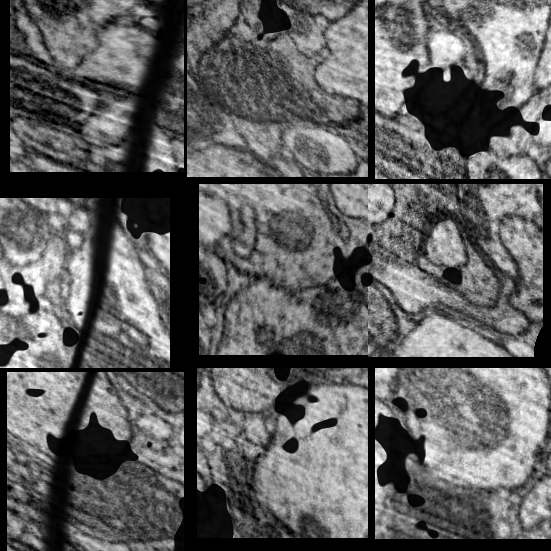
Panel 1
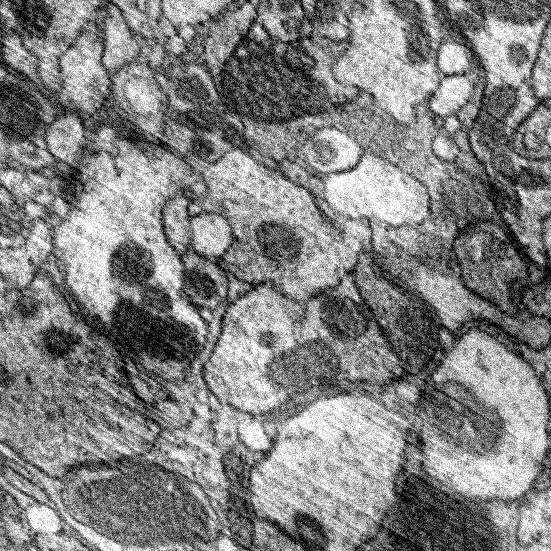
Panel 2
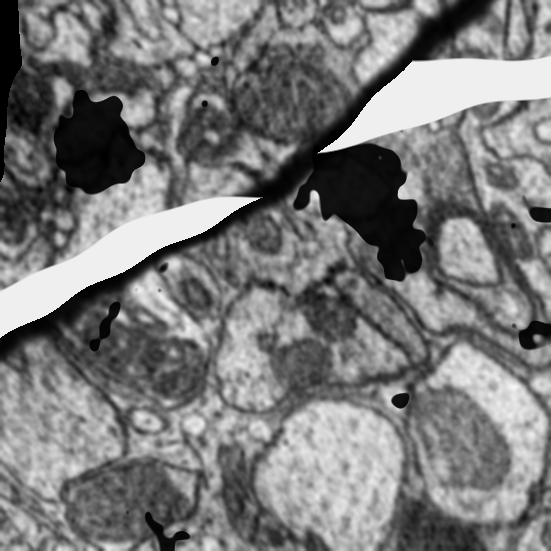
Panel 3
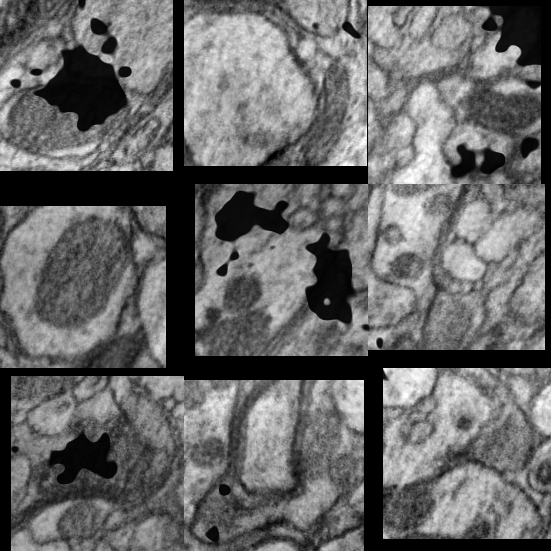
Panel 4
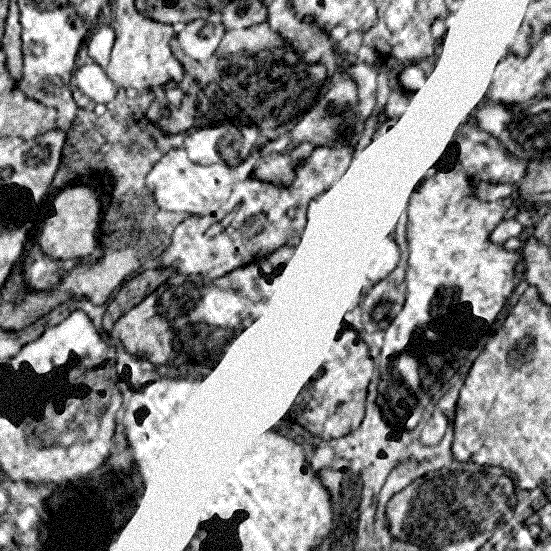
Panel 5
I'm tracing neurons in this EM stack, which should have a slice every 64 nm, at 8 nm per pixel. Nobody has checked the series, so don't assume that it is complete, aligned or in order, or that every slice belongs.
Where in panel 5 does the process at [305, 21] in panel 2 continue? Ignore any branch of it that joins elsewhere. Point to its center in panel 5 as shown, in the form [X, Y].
[250, 10]

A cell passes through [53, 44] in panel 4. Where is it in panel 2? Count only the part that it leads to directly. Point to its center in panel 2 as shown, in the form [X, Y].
[181, 415]

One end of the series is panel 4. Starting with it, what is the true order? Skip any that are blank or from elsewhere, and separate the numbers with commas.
4, 5, 3, 1, 2

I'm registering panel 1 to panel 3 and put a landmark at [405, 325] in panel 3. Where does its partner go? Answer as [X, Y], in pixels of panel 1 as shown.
[380, 311]

